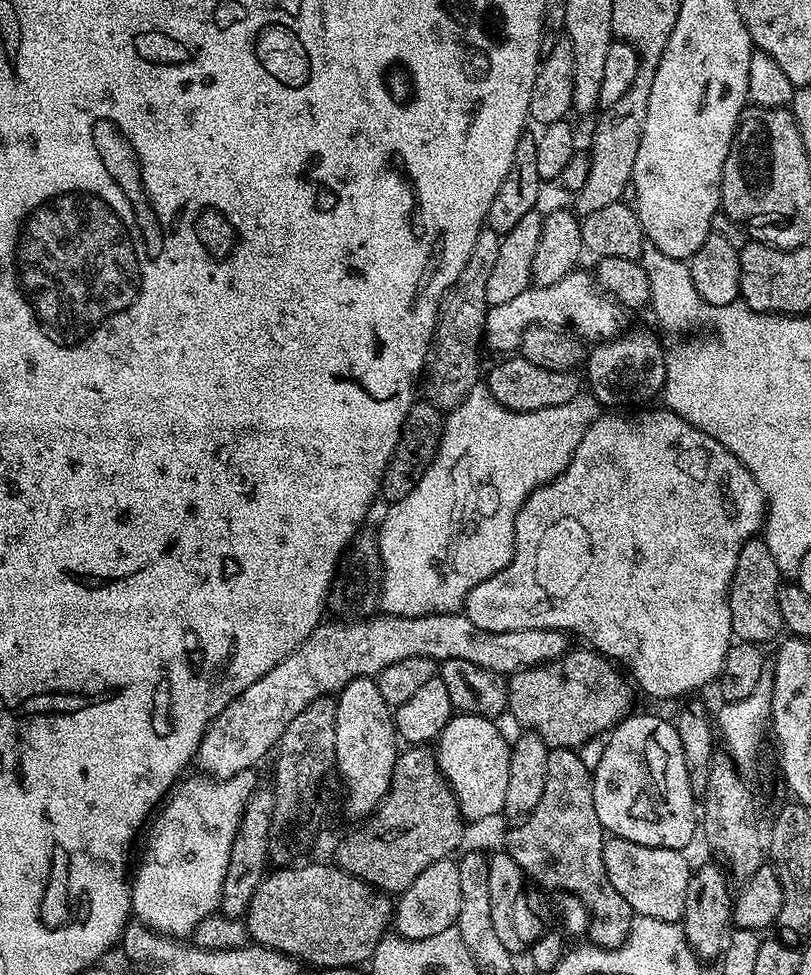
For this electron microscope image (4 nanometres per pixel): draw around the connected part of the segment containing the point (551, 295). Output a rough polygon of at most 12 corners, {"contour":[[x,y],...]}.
{"contour":[[583,283],[522,290],[489,307],[483,347],[512,354],[532,324],[580,324]]}

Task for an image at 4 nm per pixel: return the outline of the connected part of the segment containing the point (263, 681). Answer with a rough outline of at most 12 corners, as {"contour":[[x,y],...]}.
{"contour":[[459,611],[319,624],[212,720],[194,761],[255,769],[317,696],[402,658],[511,674],[563,656],[558,628]]}

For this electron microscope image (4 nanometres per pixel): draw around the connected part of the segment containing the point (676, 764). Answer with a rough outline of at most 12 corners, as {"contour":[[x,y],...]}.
{"contour":[[625,716],[594,764],[605,833],[687,849],[698,836],[678,730]]}

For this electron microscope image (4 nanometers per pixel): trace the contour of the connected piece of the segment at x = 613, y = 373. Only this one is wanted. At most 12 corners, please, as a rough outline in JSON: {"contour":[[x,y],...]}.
{"contour":[[630,332],[587,353],[587,391],[608,410],[644,406],[666,382],[666,348]]}

